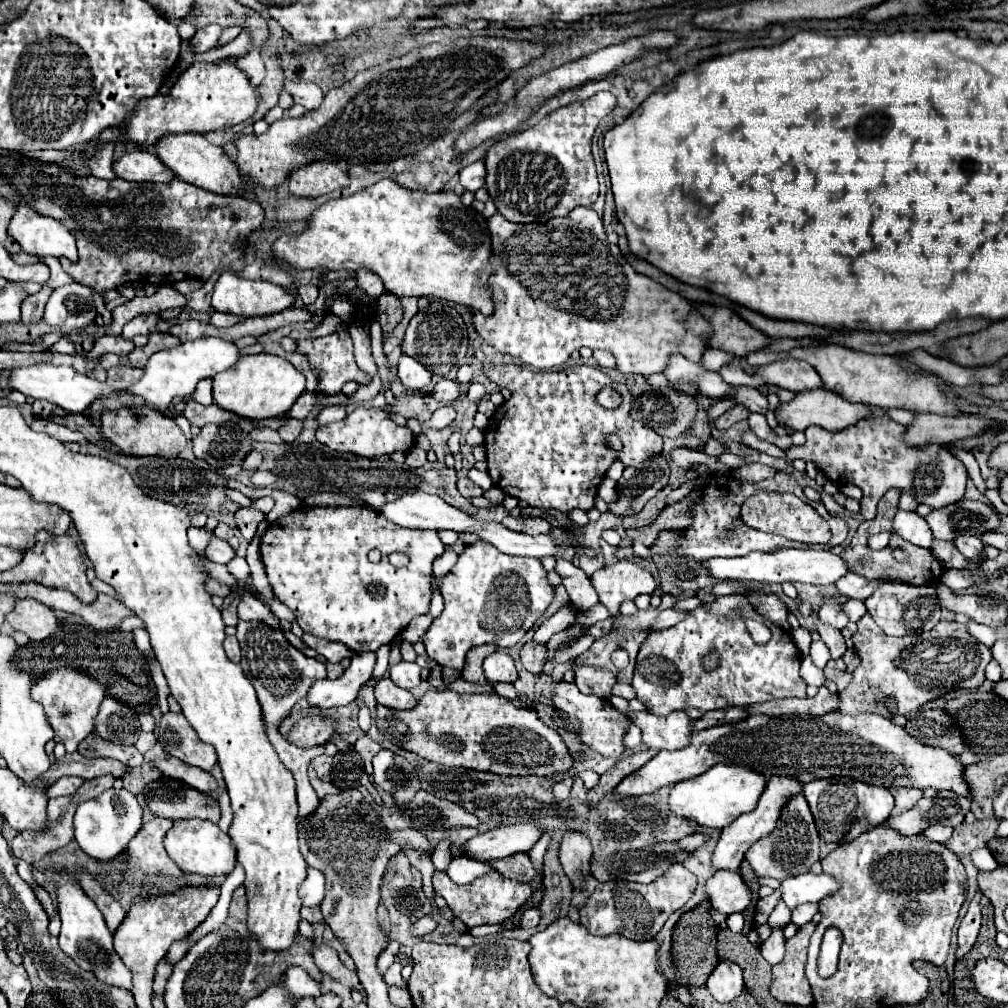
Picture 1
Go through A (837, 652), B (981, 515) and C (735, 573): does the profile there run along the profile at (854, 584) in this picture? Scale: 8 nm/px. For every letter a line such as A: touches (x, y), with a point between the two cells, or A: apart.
A: apart
B: apart
C: touches (840, 577)

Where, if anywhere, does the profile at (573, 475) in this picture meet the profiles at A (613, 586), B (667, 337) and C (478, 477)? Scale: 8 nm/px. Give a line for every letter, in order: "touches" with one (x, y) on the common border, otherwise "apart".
A: apart
B: touches (537, 369)
C: touches (490, 477)

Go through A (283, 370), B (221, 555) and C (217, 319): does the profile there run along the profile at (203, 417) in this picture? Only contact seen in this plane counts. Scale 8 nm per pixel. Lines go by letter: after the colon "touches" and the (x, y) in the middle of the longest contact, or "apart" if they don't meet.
A: touches (226, 409)
B: apart
C: apart

